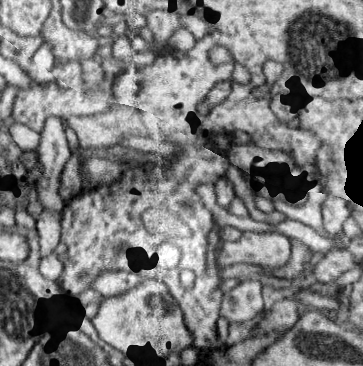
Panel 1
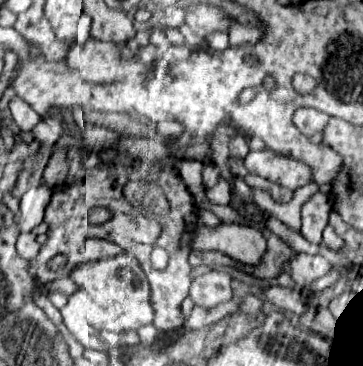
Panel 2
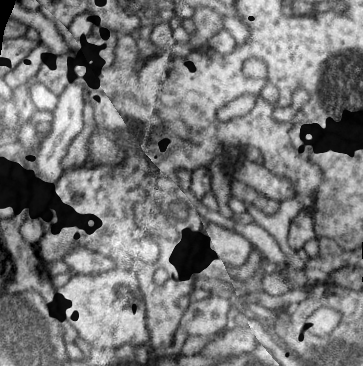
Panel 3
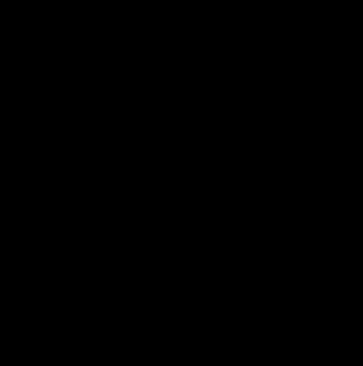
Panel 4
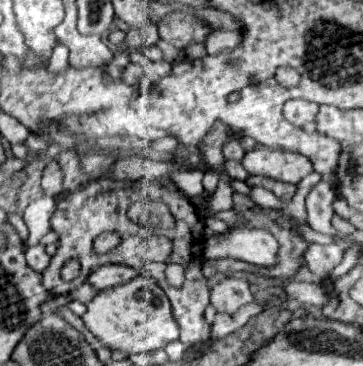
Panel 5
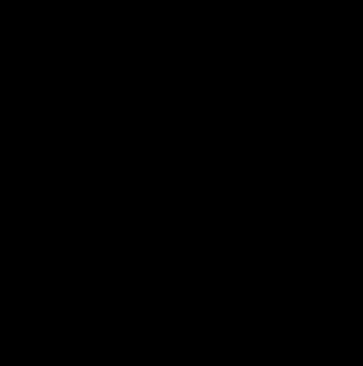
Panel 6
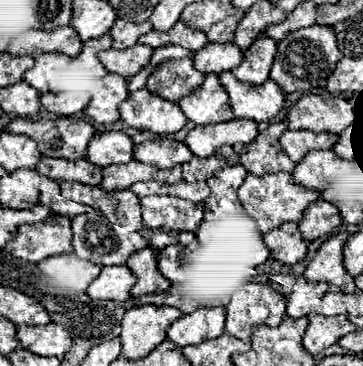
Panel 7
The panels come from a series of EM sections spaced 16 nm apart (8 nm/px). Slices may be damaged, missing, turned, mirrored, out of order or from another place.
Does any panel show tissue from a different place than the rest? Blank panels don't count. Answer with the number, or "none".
7

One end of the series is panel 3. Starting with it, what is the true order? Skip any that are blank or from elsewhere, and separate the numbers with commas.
3, 1, 2, 5

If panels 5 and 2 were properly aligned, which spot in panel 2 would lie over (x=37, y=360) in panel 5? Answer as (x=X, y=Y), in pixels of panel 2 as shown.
(x=9, y=346)

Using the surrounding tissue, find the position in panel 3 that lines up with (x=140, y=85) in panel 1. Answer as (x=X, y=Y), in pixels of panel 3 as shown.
(x=170, y=75)

